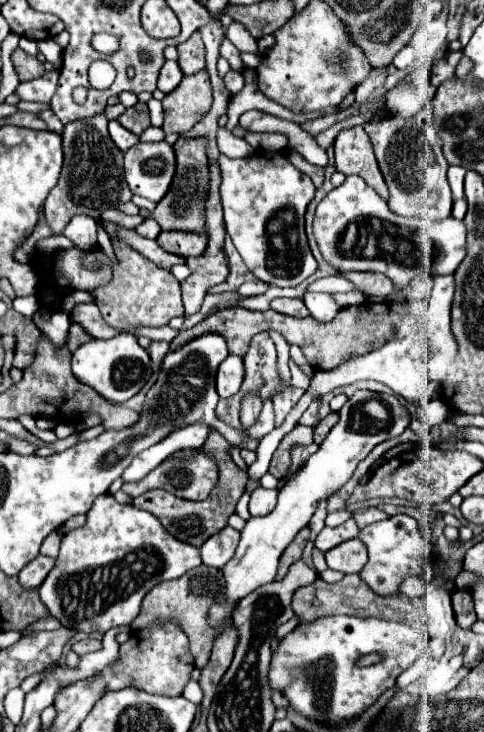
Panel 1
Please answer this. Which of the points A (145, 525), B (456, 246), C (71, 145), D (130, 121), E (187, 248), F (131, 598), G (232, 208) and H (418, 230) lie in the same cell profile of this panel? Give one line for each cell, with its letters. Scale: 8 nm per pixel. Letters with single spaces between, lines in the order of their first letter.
A F
B H
C
D
E
G

